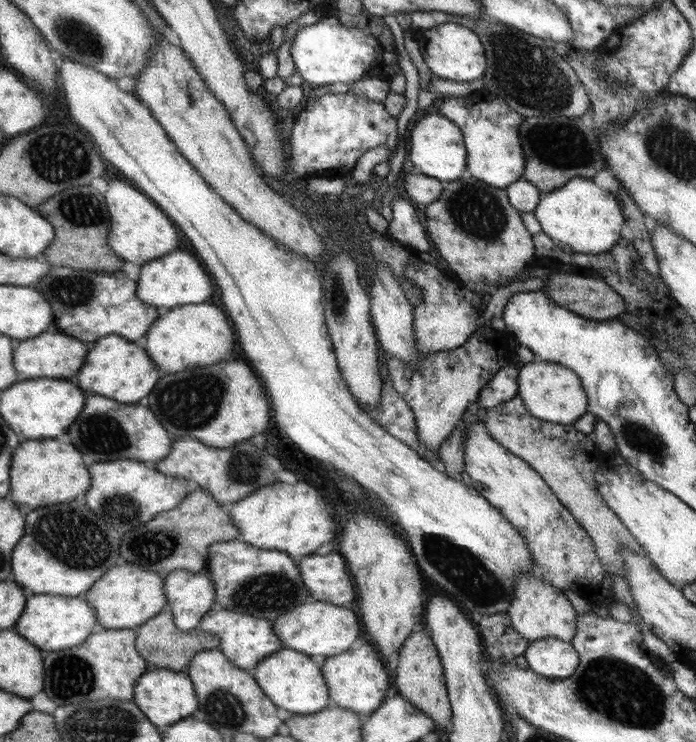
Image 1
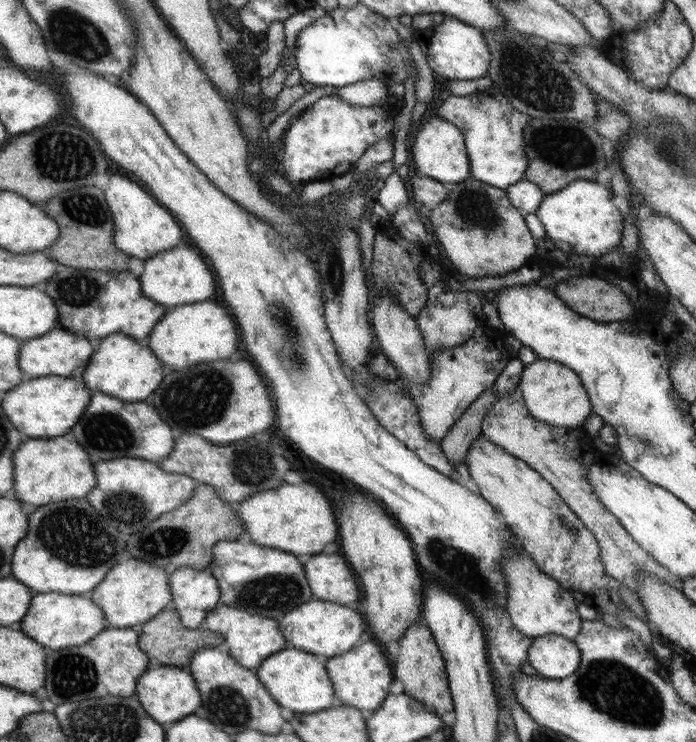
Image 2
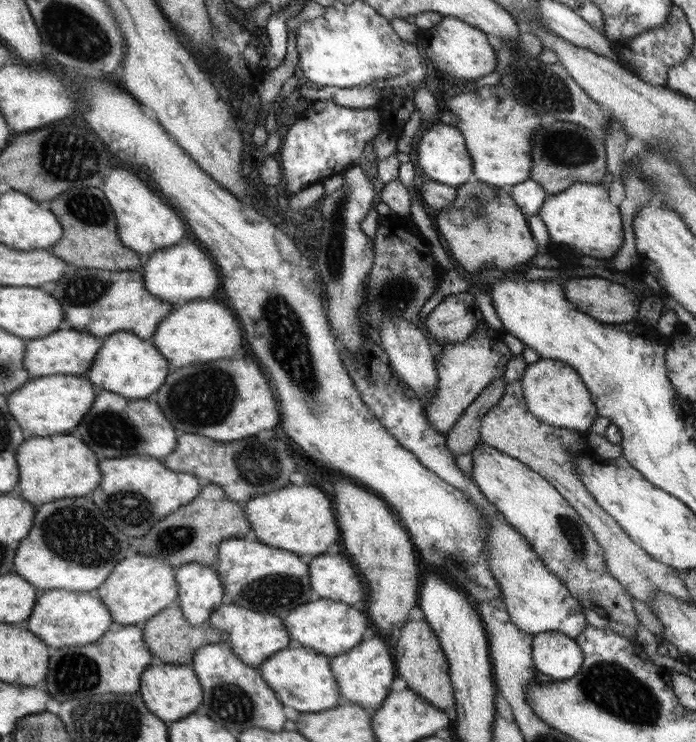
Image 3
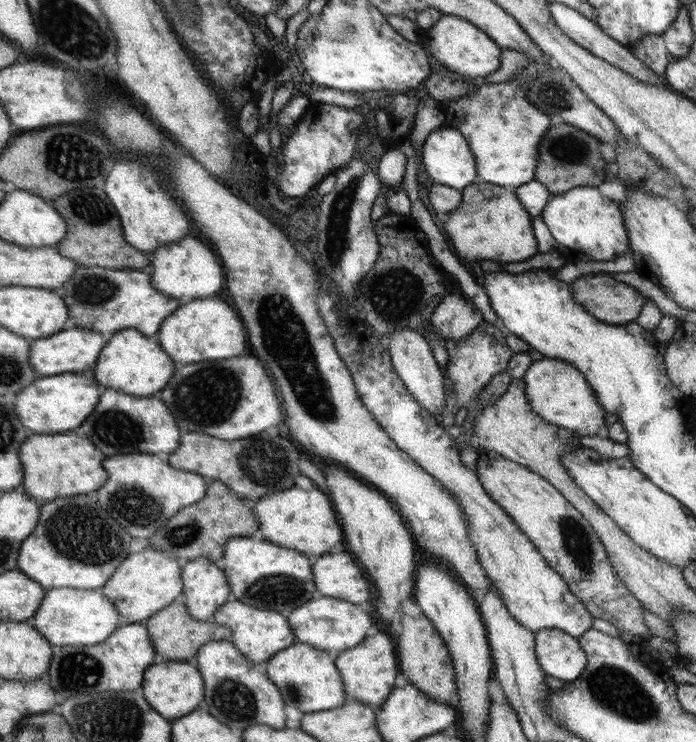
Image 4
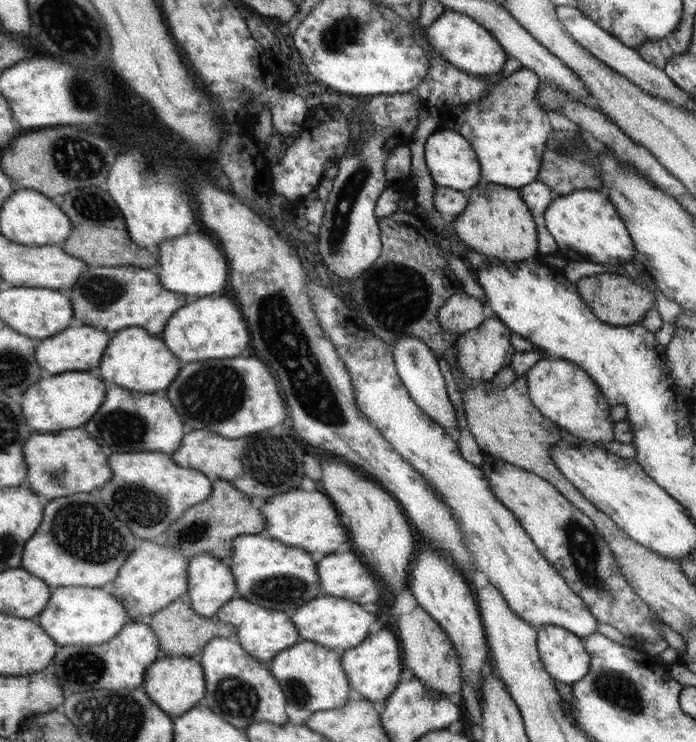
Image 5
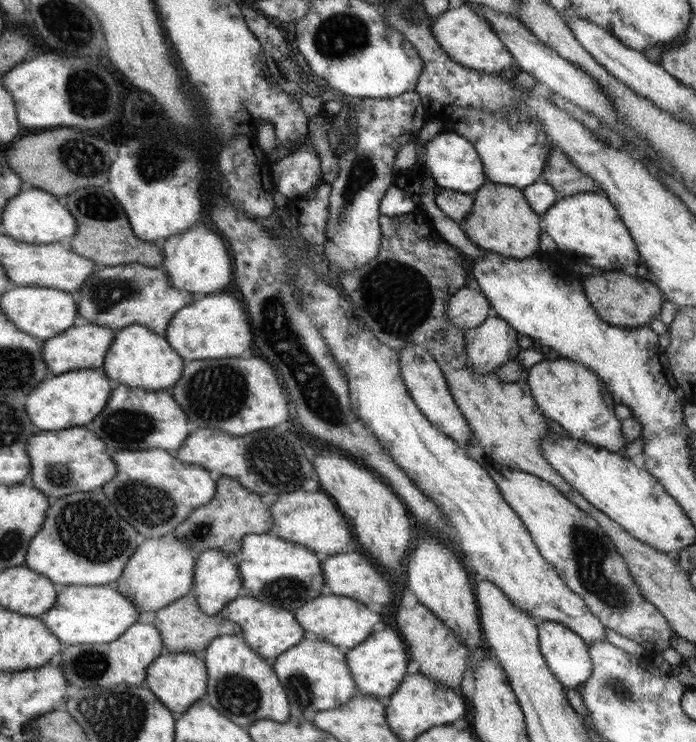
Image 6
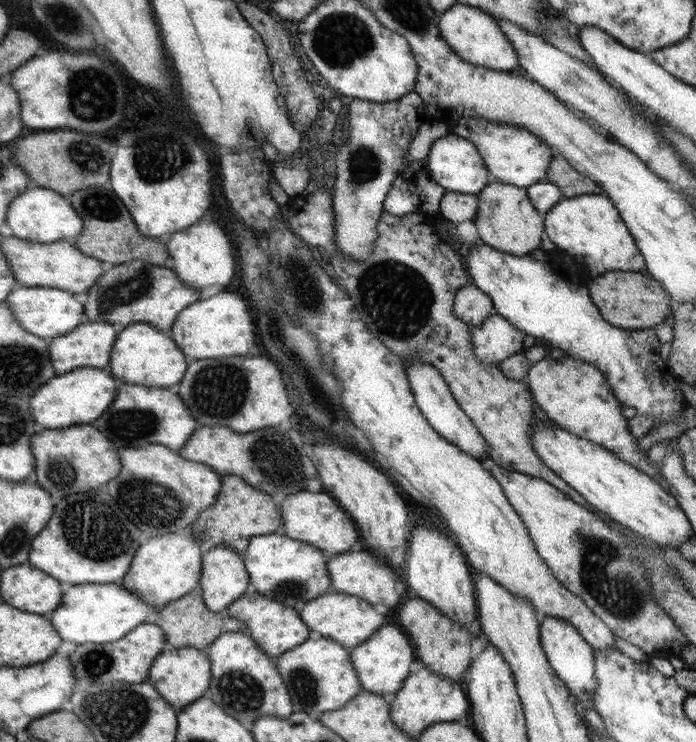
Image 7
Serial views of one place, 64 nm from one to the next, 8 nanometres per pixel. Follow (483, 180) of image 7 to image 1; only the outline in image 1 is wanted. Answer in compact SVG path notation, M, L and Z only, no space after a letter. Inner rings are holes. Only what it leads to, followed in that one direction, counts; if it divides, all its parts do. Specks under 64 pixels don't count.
M432 112L418 119L410 130L409 141L408 158L414 165L415 171L425 176L438 179L440 182L450 182L456 178L460 179L468 170L468 152L464 143L464 134L454 121L440 112Z

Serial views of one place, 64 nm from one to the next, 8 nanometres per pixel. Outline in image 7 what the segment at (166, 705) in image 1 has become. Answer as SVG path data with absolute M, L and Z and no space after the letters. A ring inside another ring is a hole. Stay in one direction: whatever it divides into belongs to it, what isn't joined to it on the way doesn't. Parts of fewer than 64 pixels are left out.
M194 648L168 649L159 655L149 672L148 680L169 703L182 710L184 706L201 699L212 680L212 661L206 651Z

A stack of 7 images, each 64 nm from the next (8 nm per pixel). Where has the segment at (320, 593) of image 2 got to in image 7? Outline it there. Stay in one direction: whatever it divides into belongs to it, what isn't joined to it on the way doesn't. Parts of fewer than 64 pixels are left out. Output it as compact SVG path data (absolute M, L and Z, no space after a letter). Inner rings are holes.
M367 550L354 552L354 554L332 555L328 558L328 568L333 578L332 592L361 597L372 605L396 606L400 602L400 590L396 588L396 582L400 582L400 578L392 572L390 566L378 562L374 556L368 554Z

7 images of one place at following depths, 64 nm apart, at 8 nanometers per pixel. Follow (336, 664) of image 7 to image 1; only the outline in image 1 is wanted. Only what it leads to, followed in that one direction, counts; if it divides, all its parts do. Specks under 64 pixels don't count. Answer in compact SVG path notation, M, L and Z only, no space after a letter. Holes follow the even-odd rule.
M290 648L282 649L262 660L259 666L252 671L257 683L264 689L265 695L277 705L294 715L309 715L320 712L331 706L330 688L326 683L320 661L308 657L305 653Z

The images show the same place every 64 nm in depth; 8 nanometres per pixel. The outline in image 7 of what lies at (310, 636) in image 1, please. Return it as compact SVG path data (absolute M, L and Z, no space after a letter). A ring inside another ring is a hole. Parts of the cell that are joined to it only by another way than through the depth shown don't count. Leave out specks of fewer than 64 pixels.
M327 592L318 596L317 599L307 602L298 613L309 628L313 630L315 636L331 638L344 645L346 650L352 650L370 639L376 630L380 630L384 622L384 613L378 614L374 610L374 605L369 601L362 600L361 597L350 596L346 593Z

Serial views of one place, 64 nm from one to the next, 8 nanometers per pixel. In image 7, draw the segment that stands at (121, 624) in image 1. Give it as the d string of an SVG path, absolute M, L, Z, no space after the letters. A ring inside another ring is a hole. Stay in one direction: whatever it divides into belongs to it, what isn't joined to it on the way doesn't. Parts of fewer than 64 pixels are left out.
M176 532L150 538L146 544L142 544L142 548L138 548L138 554L133 556L129 574L120 584L125 586L126 590L137 593L137 596L149 604L161 607L201 586L204 555L201 540L194 537L194 534Z

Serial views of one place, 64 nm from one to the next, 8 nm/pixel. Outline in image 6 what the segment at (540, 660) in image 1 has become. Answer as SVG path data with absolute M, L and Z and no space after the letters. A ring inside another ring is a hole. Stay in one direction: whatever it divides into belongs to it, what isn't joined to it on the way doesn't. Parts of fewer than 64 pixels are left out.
M553 620L539 623L541 652L554 676L568 688L579 690L593 674L588 642L573 629Z

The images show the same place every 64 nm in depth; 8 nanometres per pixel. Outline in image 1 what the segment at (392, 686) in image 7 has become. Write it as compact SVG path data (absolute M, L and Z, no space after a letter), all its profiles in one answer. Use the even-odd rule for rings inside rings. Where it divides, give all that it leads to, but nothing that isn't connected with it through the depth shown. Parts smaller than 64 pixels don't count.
M370 644L356 645L341 655L319 660L326 683L330 688L332 705L350 709L360 715L373 713L380 706L386 688L390 688L390 678L378 656L378 651Z

